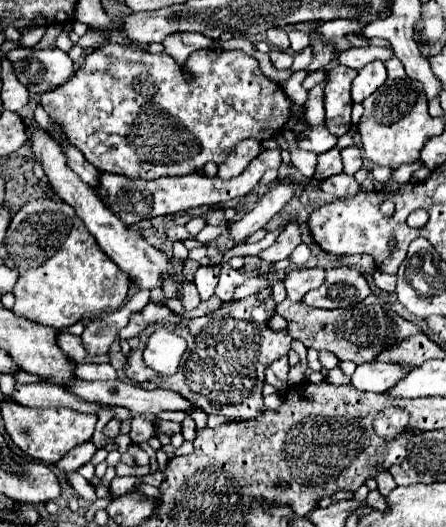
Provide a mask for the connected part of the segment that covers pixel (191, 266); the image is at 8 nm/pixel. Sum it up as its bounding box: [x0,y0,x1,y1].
[181,260,199,284]

